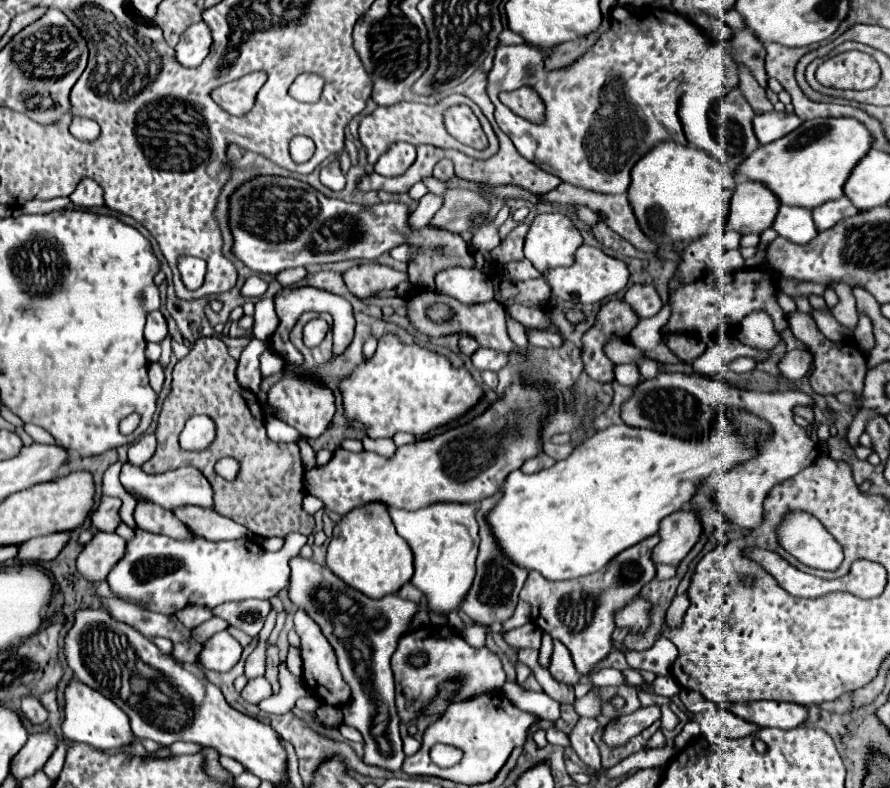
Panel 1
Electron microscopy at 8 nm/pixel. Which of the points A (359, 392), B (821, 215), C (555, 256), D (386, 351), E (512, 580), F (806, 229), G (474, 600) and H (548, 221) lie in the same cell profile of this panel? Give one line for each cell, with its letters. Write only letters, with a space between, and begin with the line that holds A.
A D
B
C H
E G
F

